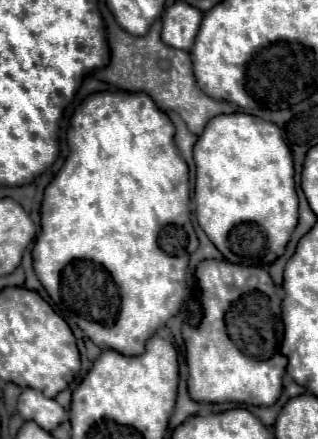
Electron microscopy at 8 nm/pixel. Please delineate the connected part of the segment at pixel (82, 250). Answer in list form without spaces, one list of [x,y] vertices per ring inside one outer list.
[[[100,91],[92,93],[72,115],[70,129],[68,129],[68,147],[70,153],[66,157],[64,167],[56,173],[56,177],[50,181],[50,185],[44,191],[42,207],[40,207],[40,219],[42,219],[42,231],[34,243],[32,257],[34,257],[34,271],[56,303],[58,311],[64,315],[64,319],[74,321],[98,347],[110,347],[124,355],[140,355],[144,351],[144,343],[150,335],[154,335],[156,329],[160,329],[172,315],[176,315],[182,305],[188,291],[186,271],[188,271],[188,259],[190,253],[198,247],[198,239],[194,233],[194,227],[190,223],[190,209],[188,209],[188,165],[180,157],[176,145],[174,145],[174,125],[168,119],[166,113],[162,113],[152,97],[148,93],[128,93],[128,91]]]

